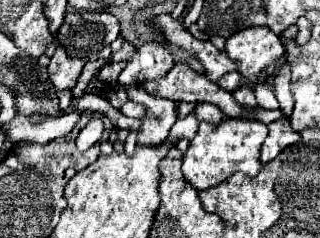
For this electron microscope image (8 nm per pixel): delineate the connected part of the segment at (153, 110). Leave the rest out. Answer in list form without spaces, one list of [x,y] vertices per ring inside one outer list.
[[[130,86],[126,88],[128,100],[144,104],[148,108],[146,118],[142,120],[142,130],[138,132],[138,148],[146,146],[160,146],[172,124],[176,122],[176,110],[174,100],[168,98],[156,98],[142,90],[142,86]]]

